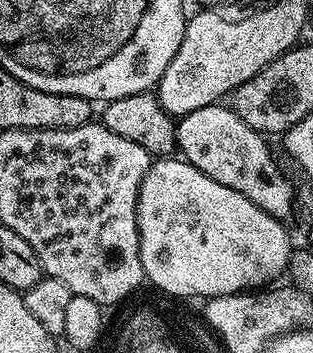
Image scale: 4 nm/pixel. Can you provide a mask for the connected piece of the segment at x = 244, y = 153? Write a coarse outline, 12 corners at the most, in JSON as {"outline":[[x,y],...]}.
{"outline":[[224,103],[176,121],[183,160],[272,217],[292,185]]}

